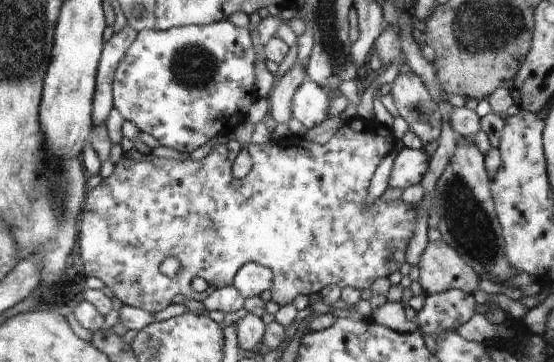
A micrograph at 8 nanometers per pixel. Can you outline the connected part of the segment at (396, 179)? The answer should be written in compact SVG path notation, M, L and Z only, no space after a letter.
M404 147L394 159L389 186L394 189L406 189L410 185L420 183L424 173L428 171L428 161L430 161L430 156L427 156L422 148L413 150Z

